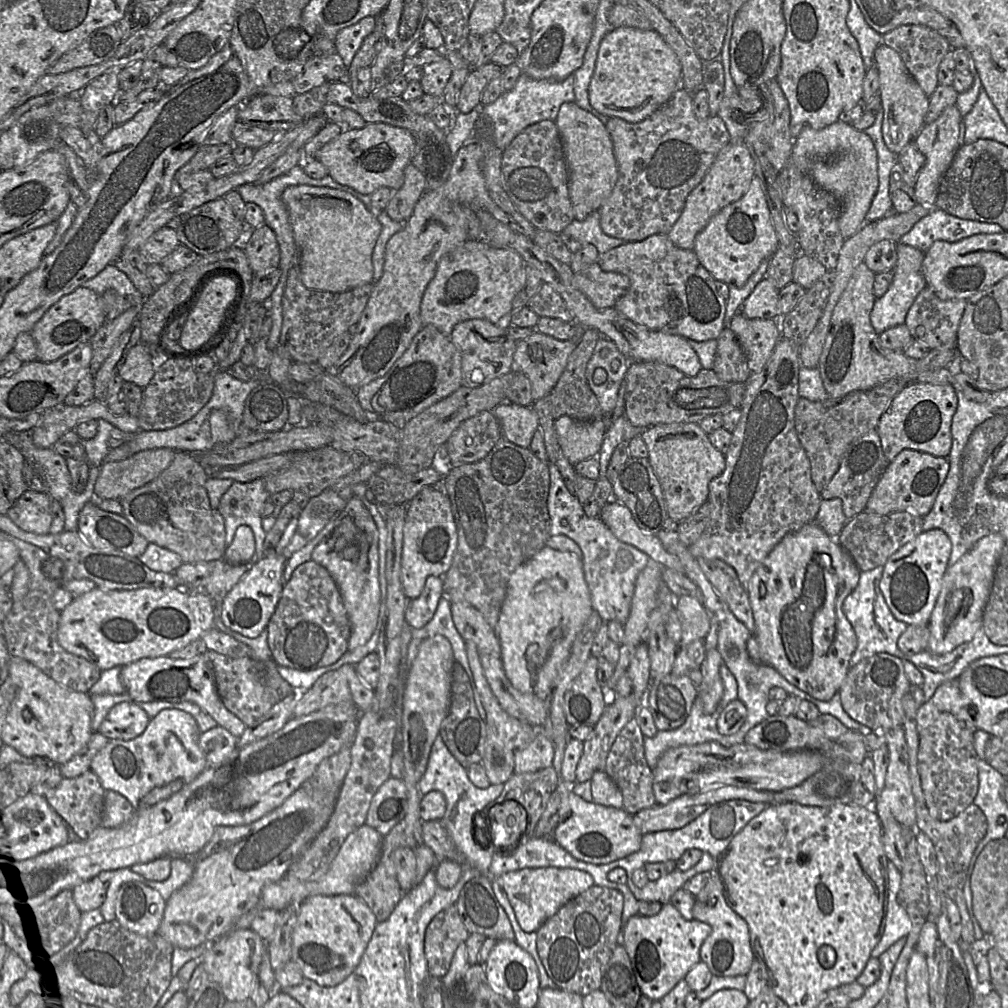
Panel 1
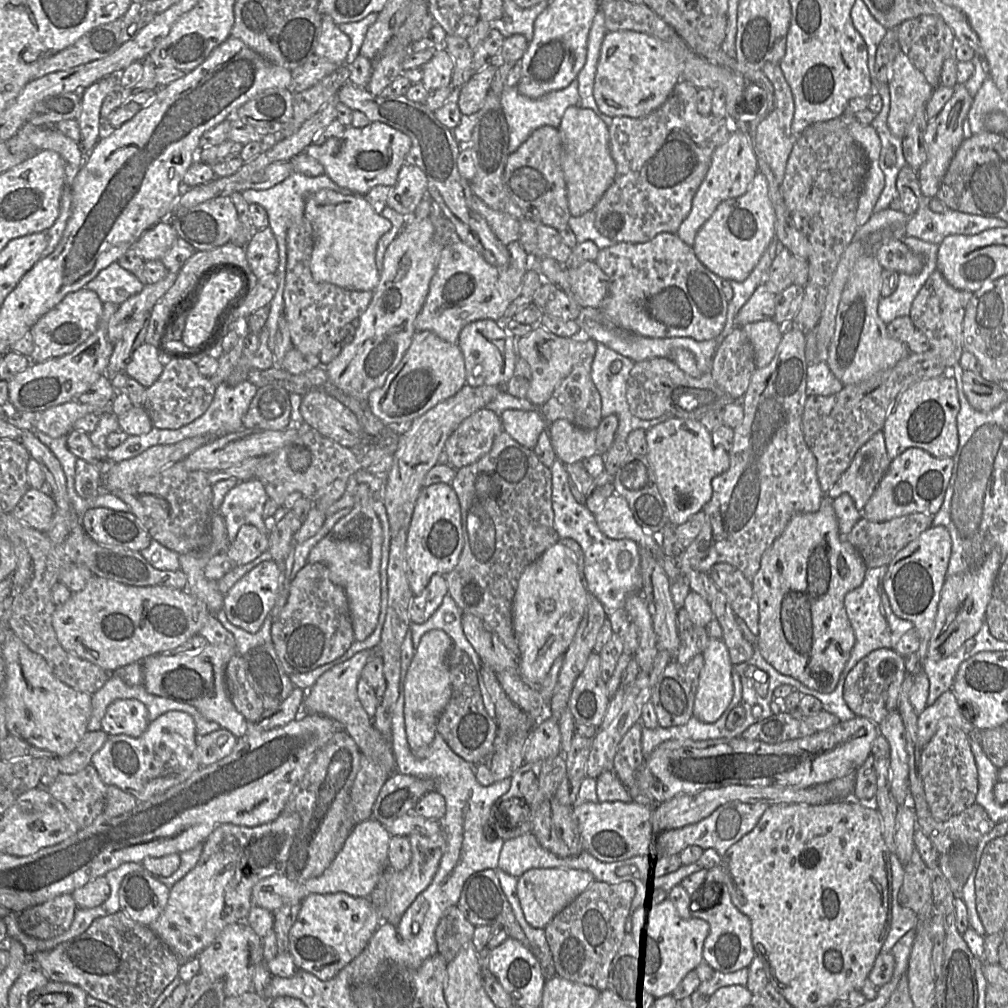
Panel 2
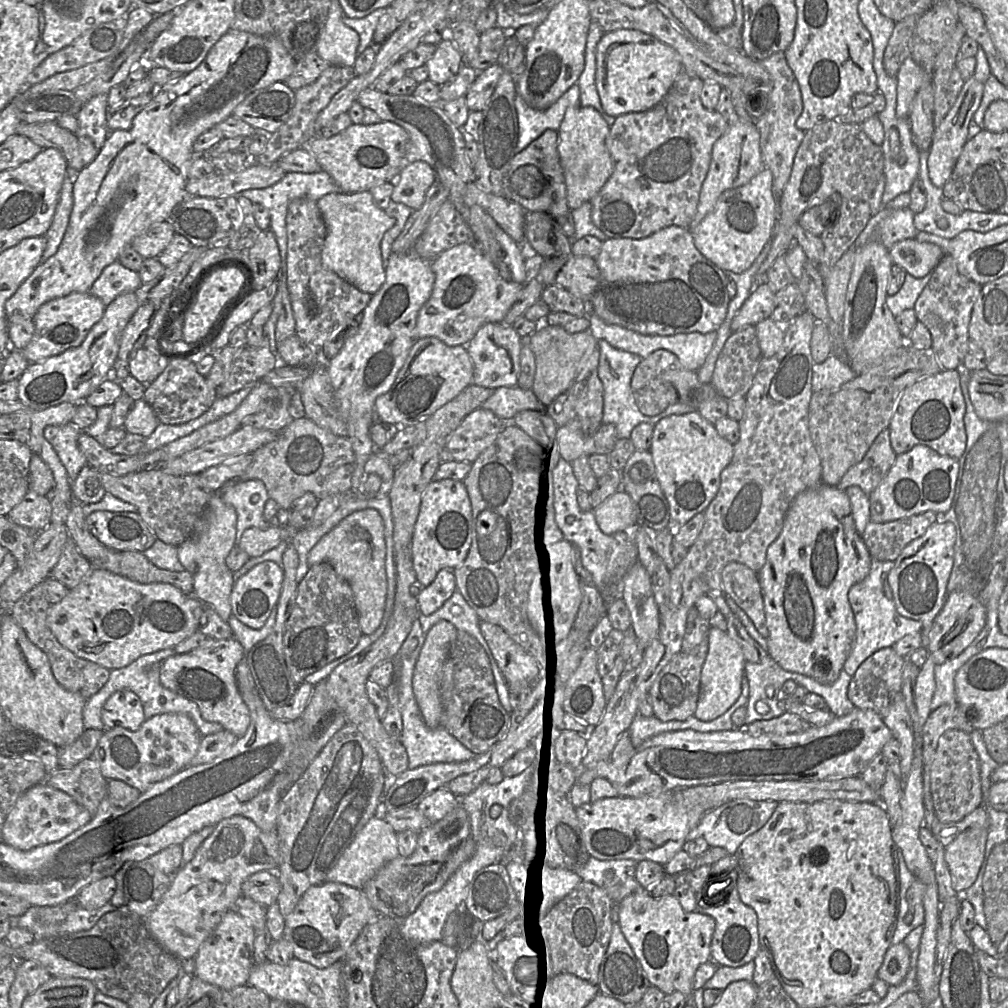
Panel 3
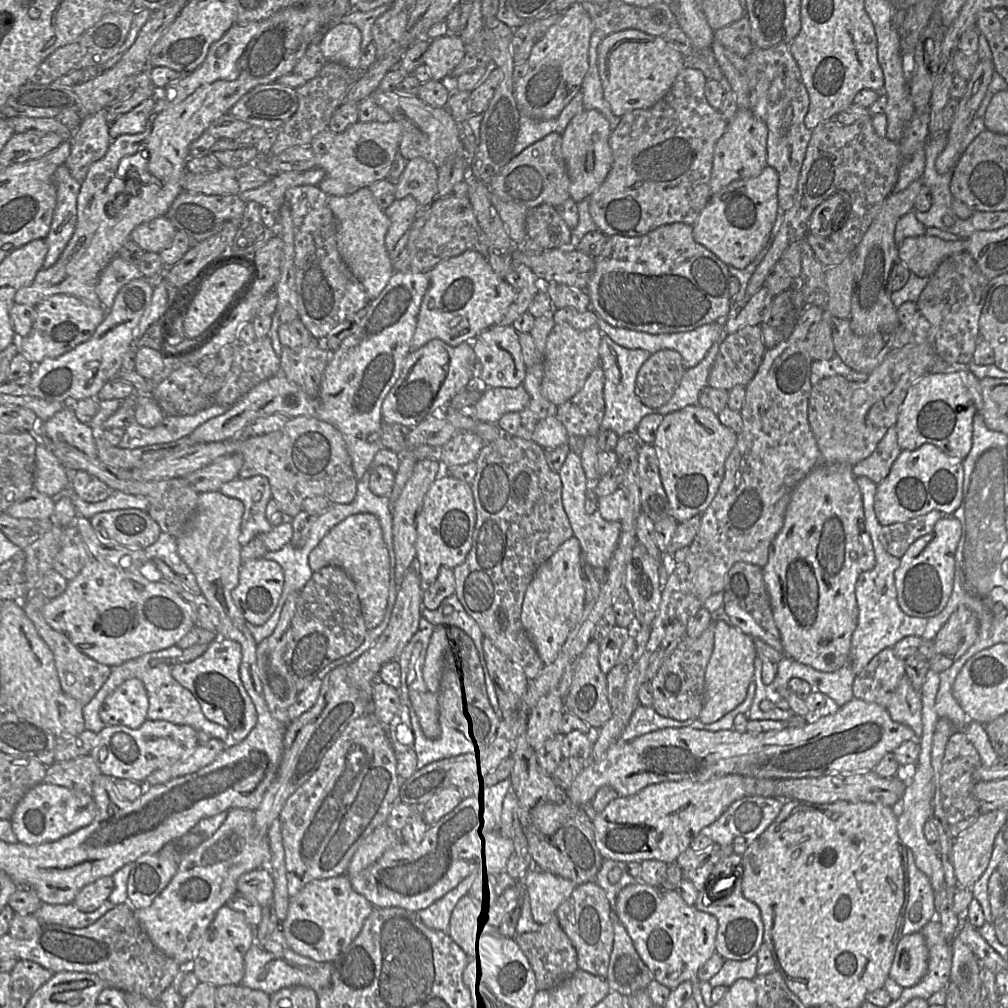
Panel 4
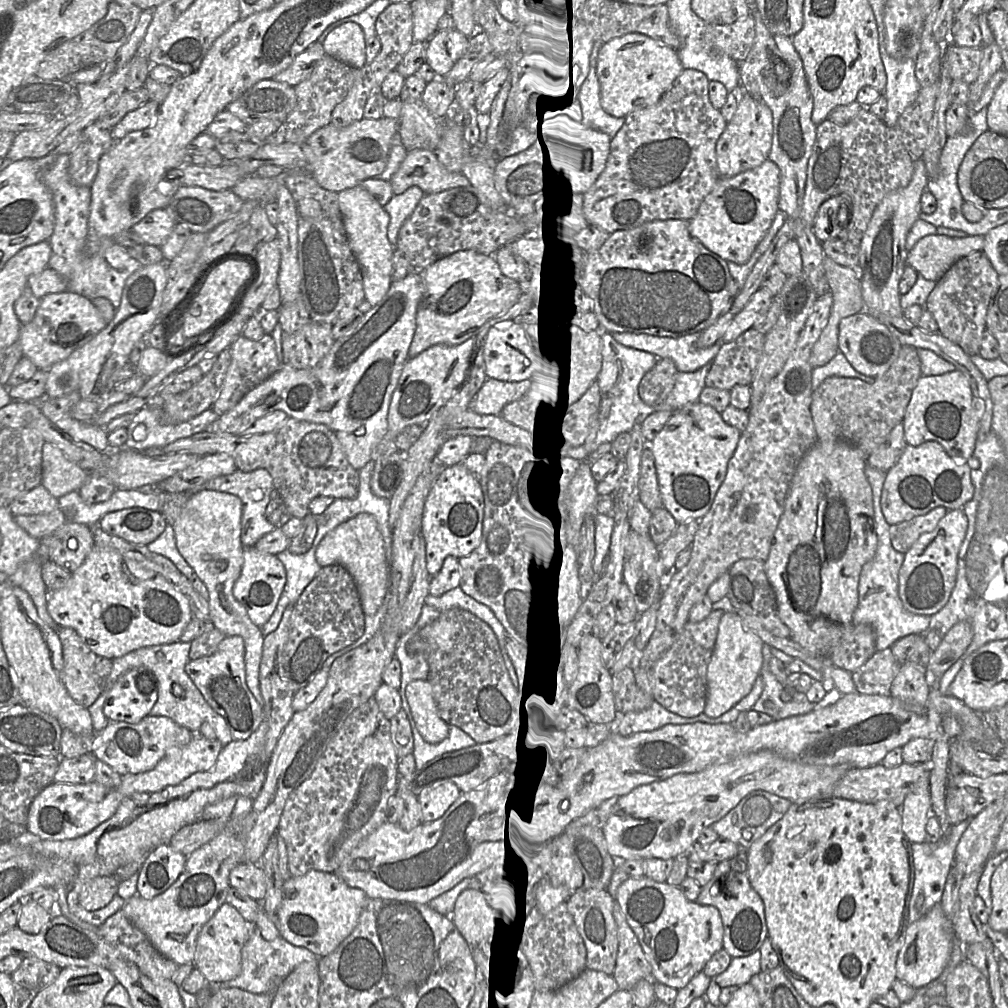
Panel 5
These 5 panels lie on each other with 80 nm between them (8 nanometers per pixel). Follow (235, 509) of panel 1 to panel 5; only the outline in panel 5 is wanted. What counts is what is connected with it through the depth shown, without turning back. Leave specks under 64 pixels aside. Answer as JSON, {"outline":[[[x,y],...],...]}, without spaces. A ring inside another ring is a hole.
{"outline":[[[259,468],[250,472],[236,469],[231,474],[212,478],[189,491],[184,491],[184,493],[195,494],[203,490],[226,492],[237,496],[241,500],[241,543],[244,548],[254,546],[261,537],[276,529],[276,526],[269,523],[265,516],[266,507],[274,496],[273,479],[266,469]]]}

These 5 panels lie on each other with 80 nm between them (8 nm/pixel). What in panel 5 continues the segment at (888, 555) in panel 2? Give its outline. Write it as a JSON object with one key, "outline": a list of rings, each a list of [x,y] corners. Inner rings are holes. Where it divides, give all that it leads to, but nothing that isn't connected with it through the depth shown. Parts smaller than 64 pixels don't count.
{"outline":[[[936,507],[924,515],[890,525],[889,535],[892,547],[902,554],[906,553],[923,533],[934,530],[947,512],[944,507]]]}

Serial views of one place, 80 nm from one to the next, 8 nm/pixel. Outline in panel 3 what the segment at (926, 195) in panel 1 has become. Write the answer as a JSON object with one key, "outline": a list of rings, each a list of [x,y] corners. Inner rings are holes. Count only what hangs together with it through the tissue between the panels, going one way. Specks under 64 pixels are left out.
{"outline":[[[973,76],[968,78],[964,82],[963,88],[958,94],[955,104],[941,123],[935,127],[929,149],[927,166],[929,178],[936,187],[943,188],[945,182],[949,179],[953,171],[966,141],[968,140],[968,128],[973,119],[974,113],[981,103],[984,83],[985,82],[978,81]]]}

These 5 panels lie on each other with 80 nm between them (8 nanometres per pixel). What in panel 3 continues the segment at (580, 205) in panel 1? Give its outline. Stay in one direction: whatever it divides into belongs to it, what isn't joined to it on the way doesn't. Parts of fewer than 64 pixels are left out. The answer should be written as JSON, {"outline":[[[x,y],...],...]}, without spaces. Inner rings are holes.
{"outline":[[[578,106],[566,111],[558,130],[558,152],[565,175],[568,205],[572,211],[591,201],[613,173],[613,159],[606,146],[610,126],[595,108]]]}

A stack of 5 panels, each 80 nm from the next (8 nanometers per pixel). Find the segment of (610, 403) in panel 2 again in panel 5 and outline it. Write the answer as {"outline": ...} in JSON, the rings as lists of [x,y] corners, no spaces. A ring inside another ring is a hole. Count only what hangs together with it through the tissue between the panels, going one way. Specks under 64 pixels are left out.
{"outline":[[[604,331],[603,366],[598,376],[601,393],[613,395],[609,415],[600,424],[599,431],[593,443],[584,443],[583,450],[587,454],[593,453],[599,445],[612,442],[620,433],[633,430],[651,413],[655,413],[653,406],[647,405],[639,396],[638,385],[646,372],[648,372],[659,357],[643,349],[624,345],[614,338],[614,334]]]}

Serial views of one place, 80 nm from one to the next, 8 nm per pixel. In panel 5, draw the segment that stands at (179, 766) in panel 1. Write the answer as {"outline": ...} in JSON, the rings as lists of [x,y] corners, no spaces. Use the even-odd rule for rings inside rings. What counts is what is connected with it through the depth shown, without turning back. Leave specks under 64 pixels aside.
{"outline":[[[146,716],[137,724],[127,722],[109,722],[98,733],[93,756],[107,764],[120,776],[139,774],[152,770],[173,747],[187,745],[194,733],[185,727],[177,725],[164,716]]]}

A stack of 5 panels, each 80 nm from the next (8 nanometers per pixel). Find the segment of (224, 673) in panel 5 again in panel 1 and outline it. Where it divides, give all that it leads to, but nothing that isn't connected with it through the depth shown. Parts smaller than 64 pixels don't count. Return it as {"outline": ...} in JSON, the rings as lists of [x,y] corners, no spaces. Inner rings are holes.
{"outline":[[[205,653],[189,659],[173,659],[169,656],[144,658],[122,667],[120,676],[132,702],[193,702],[236,738],[240,738],[246,729],[245,724],[221,701],[213,667]]]}

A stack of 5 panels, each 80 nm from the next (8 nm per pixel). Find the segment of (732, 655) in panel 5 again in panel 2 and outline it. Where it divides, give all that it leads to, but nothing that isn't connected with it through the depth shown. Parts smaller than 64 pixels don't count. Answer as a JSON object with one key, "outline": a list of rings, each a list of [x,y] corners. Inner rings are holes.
{"outline":[[[709,637],[703,656],[693,716],[712,723],[720,718],[733,698],[733,664],[722,639]]]}

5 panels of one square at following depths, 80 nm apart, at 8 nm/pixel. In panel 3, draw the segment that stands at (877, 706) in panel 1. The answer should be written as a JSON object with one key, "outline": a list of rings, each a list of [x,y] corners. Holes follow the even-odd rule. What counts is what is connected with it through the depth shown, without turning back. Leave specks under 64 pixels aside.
{"outline":[[[891,647],[882,648],[869,656],[852,675],[848,686],[851,703],[856,708],[872,710],[884,717],[895,696],[901,692],[904,663],[905,658]]]}

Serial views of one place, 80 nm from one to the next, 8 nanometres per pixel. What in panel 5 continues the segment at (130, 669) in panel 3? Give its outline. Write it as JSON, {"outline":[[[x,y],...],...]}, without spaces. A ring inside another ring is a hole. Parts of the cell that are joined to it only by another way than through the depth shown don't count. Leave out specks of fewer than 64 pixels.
{"outline":[[[176,641],[169,644],[142,647],[121,657],[112,659],[112,669],[104,691],[95,702],[87,708],[91,715],[94,732],[100,733],[110,722],[103,713],[103,705],[111,686],[119,676],[131,668],[145,666],[152,669],[158,682],[158,698],[149,713],[150,716],[167,717],[177,725],[187,728],[194,734],[198,733],[201,726],[206,722],[215,730],[216,740],[218,740],[223,747],[232,742],[231,733],[224,718],[212,710],[185,671],[186,664],[190,661],[190,647],[191,642]]]}

